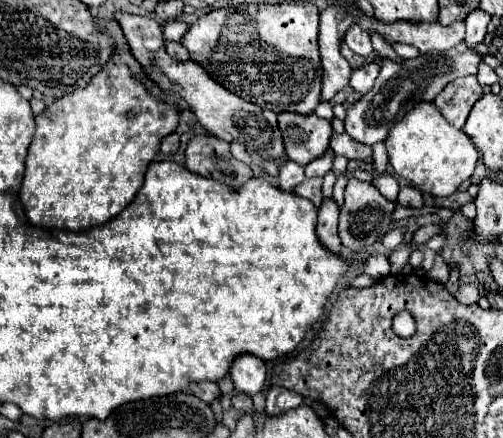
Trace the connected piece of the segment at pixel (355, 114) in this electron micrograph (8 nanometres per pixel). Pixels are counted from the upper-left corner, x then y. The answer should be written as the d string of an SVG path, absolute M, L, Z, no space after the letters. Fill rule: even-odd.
M460 43L450 51L442 51L436 55L420 55L420 57L408 59L404 63L394 63L392 59L384 59L380 75L378 75L372 91L366 93L348 111L346 121L344 121L346 133L354 141L366 143L366 145L374 145L378 141L384 141L388 131L396 125L394 121L402 119L410 111L410 107L414 107L420 101L432 101L440 93L440 89L444 89L444 85L454 81L456 77L476 75L476 63L474 65L472 65L472 61L466 63L462 59L464 55L468 57L468 49L464 43ZM418 81L422 81L422 83L418 83Z

